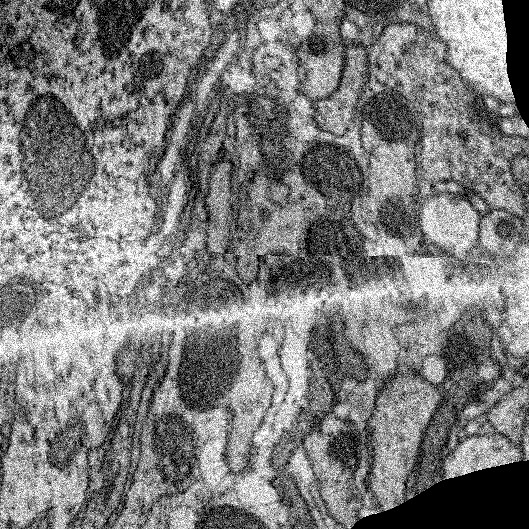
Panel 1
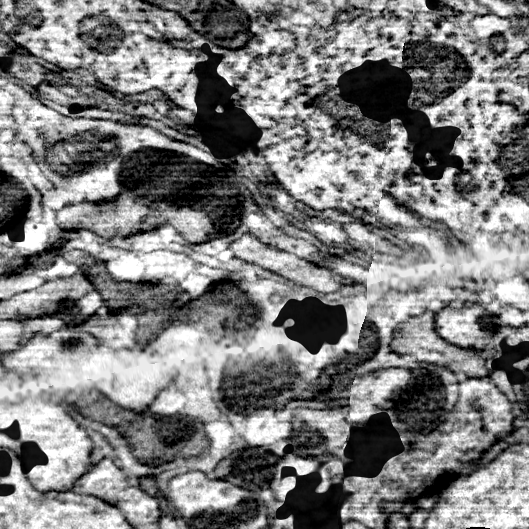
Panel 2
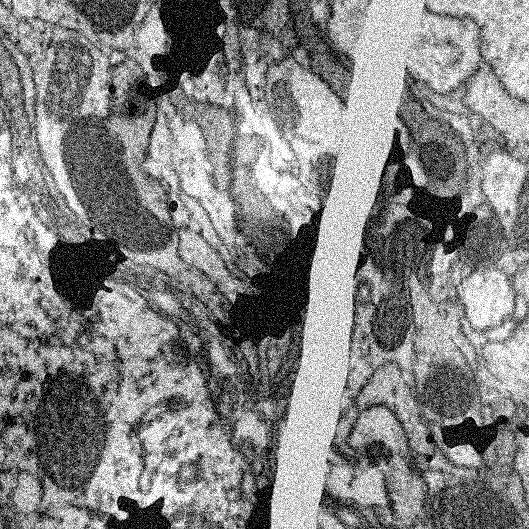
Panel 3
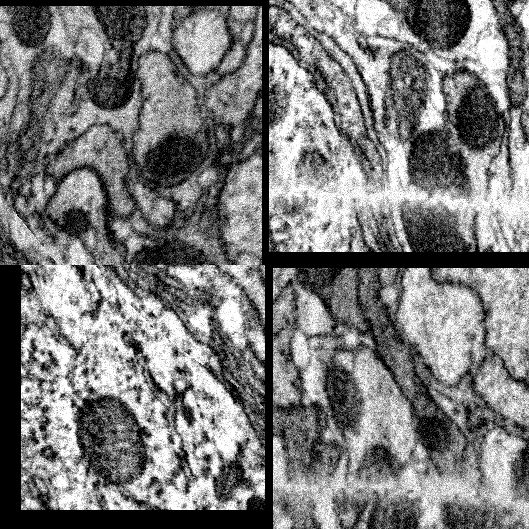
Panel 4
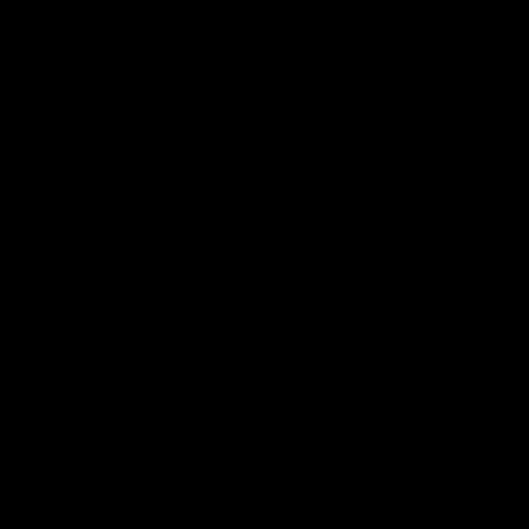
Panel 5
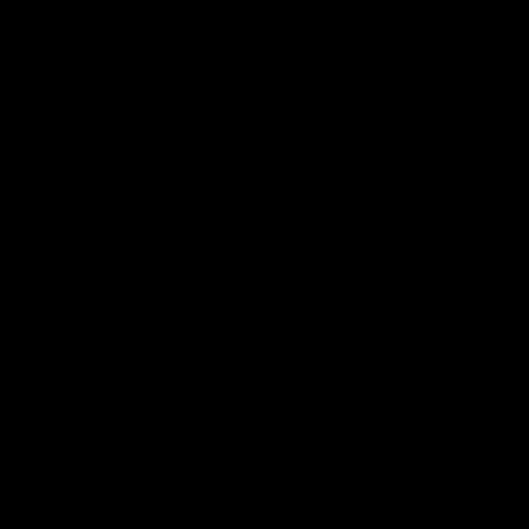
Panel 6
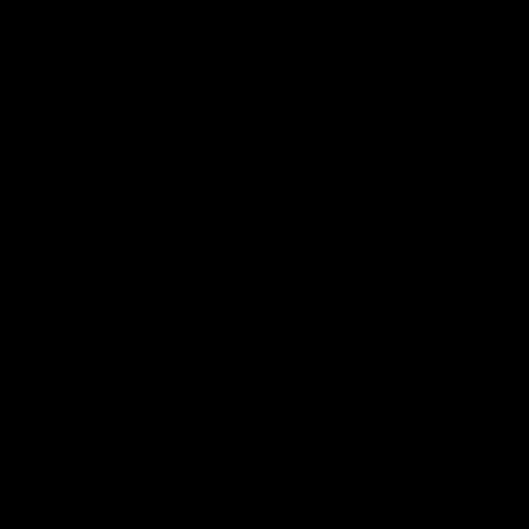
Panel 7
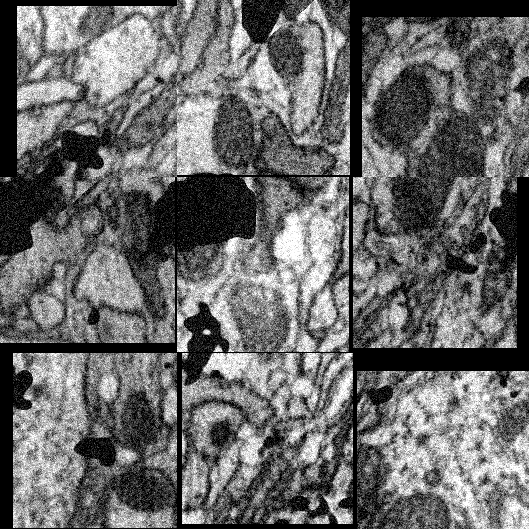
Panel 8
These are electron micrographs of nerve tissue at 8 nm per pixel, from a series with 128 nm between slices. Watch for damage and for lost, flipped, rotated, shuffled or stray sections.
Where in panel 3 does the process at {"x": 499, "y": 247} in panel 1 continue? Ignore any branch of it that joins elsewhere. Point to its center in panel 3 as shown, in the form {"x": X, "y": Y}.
{"x": 528, "y": 279}

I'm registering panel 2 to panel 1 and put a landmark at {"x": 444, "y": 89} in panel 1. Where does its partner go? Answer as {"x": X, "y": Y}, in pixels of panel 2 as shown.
{"x": 443, "y": 464}

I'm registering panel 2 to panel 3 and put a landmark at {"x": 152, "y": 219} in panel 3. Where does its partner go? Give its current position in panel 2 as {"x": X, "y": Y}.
{"x": 214, "y": 214}

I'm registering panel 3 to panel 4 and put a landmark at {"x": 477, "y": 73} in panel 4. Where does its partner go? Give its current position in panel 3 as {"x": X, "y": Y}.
{"x": 133, "y": 57}

